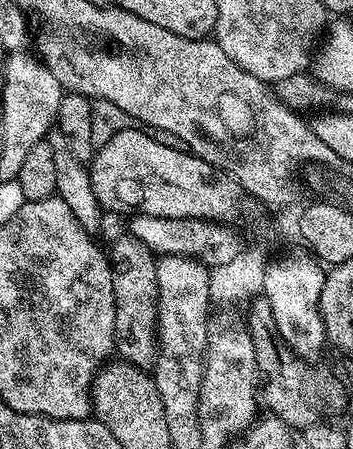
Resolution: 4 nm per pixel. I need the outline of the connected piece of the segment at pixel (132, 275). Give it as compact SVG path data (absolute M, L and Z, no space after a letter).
M124 232L115 243L109 246L111 263L111 279L113 280L113 300L115 301L115 350L124 362L132 362L134 366L154 367L157 353L157 327L155 324L157 300L157 261L156 255L144 242L130 232Z

